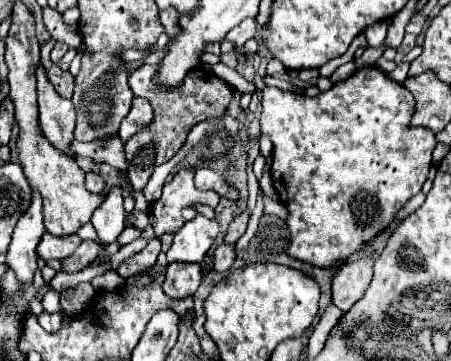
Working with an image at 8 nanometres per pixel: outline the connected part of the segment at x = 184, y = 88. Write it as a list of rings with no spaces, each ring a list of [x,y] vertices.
[[[145,64],[130,75],[130,87],[134,89],[134,97],[137,95],[148,99],[154,109],[152,123],[140,127],[140,131],[126,141],[128,177],[134,189],[144,189],[154,169],[178,153],[178,149],[186,141],[188,131],[208,117],[222,115],[232,99],[232,87],[206,70],[192,69],[178,87],[158,87],[151,81],[155,68],[157,65]]]

